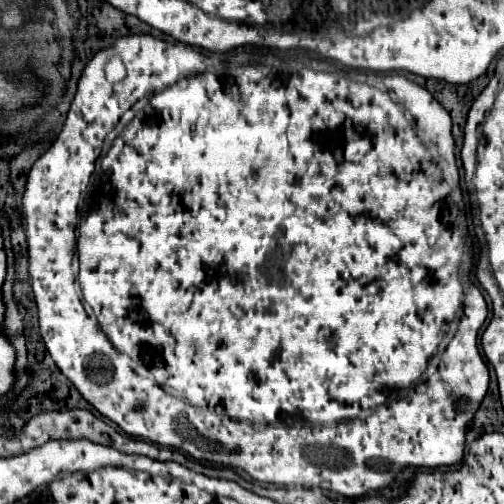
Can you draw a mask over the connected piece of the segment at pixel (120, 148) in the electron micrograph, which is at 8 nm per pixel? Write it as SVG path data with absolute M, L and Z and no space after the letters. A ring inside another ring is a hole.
M152 35L122 37L112 47L98 51L84 67L78 79L76 97L68 111L68 119L56 141L50 145L50 149L32 165L22 201L28 255L30 255L32 291L38 305L40 335L46 343L50 357L54 359L58 369L72 381L72 385L82 393L82 397L88 403L92 403L104 417L120 425L128 435L142 437L162 447L180 449L182 453L188 453L196 461L210 461L222 467L244 469L254 481L261 484L306 487L306 489L320 487L326 491L340 493L344 497L360 497L366 495L368 491L386 489L406 467L450 467L462 463L466 445L466 427L474 419L484 395L488 393L490 383L488 367L478 351L478 331L486 321L488 307L480 291L470 285L466 289L464 301L464 287L460 283L460 261L464 255L464 239L456 225L456 217L462 211L462 207L458 209L456 203L452 205L452 187L454 197L460 193L460 189L456 189L456 185L444 179L442 169L438 167L436 159L432 157L432 153L424 143L424 141L436 143L440 155L446 161L450 163L456 161L450 115L446 115L446 109L432 97L432 93L428 93L414 81L406 79L404 75L385 76L374 72L366 75L359 70L347 72L337 69L326 60L312 59L305 52L290 57L277 57L273 65L248 63L248 65L230 65L226 73L202 73L202 71L206 71L206 61L204 55L198 53L194 47L178 41L156 39ZM110 55L120 55L120 59L126 65L126 77L118 83L108 83L104 77L104 65ZM150 95L154 95L150 103L142 111L138 111L134 119L122 129L122 133L114 139L112 147L100 159L100 165L94 171L94 163L100 157L102 147L108 141L110 133L116 129L120 117L136 101ZM76 207L80 215L78 239L74 233ZM76 245L78 245L80 271L76 271ZM82 295L86 303L92 307L102 331L96 329L96 319L84 311ZM462 305L464 315L460 319L458 333L452 333L450 339L446 339L450 323L454 321ZM116 349L126 353L136 365L144 367L148 375L134 373L132 363L122 361ZM438 349L442 349L444 353L438 371L428 375L424 383L418 383L418 379L426 373L430 359ZM314 427L316 431L324 427L332 429L332 433L324 433L322 437L322 439L330 437L332 443L330 439L326 439L328 441L326 447L320 447L314 441Z

